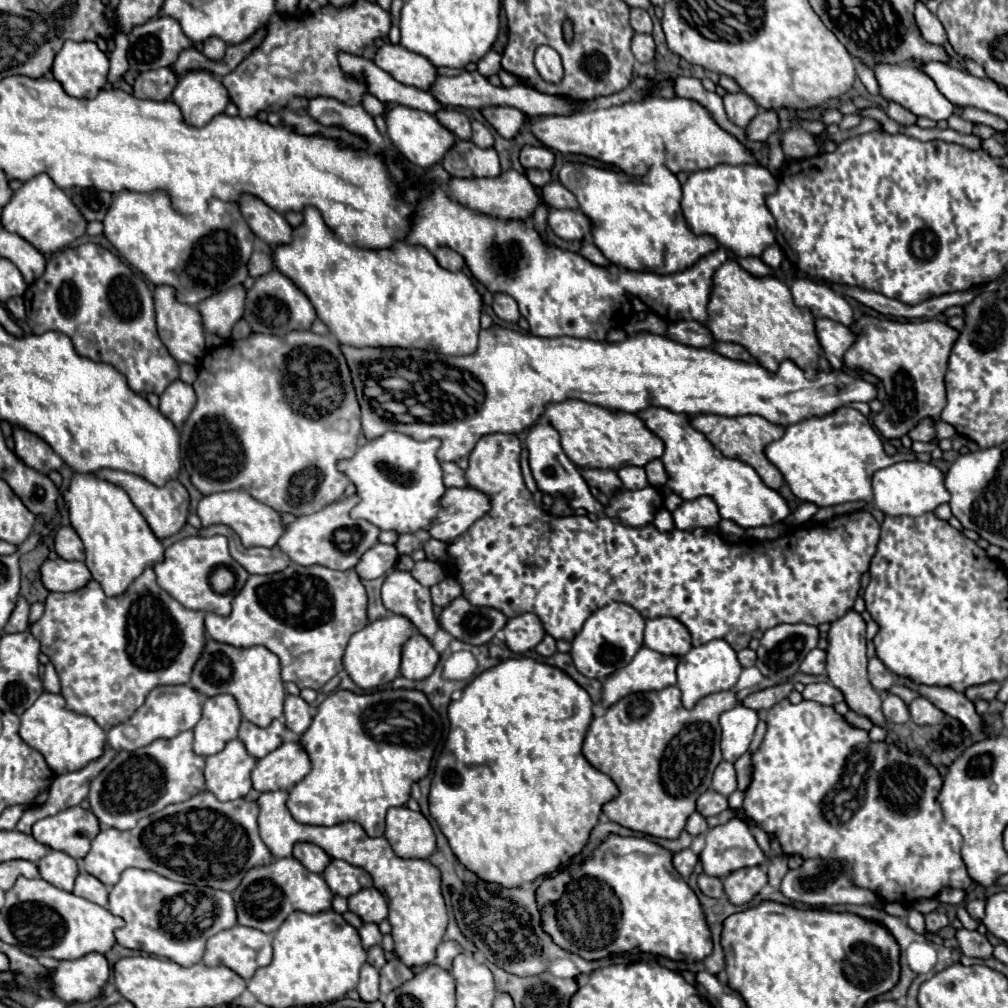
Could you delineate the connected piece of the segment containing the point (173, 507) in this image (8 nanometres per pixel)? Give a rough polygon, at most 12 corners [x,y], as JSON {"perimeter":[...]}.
{"perimeter":[[120,470],[96,476],[120,486],[160,540],[178,534],[190,496],[180,480],[156,484]]}

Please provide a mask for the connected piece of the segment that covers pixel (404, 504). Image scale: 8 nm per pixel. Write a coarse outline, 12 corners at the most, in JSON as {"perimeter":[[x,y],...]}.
{"perimeter":[[386,432],[340,466],[352,518],[430,530],[446,492],[438,438]]}

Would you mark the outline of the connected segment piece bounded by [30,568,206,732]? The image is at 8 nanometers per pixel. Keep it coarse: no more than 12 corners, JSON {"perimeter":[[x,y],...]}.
{"perimeter":[[150,568],[50,592],[30,632],[104,732],[188,684],[204,614]]}

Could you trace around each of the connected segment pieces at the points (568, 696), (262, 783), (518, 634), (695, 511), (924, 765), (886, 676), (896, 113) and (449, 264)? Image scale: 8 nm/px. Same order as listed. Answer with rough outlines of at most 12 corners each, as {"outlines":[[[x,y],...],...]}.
{"outlines":[[[508,658],[448,704],[432,818],[518,888],[586,846],[616,784],[593,702]],[[294,742],[258,760],[252,788],[292,790],[310,772]],[[536,614],[506,622],[504,640],[512,652],[536,648],[544,628]],[[712,498],[682,502],[674,512],[678,530],[718,532]],[[774,704],[744,814],[912,906],[972,884],[922,754]],[[876,656],[868,660],[868,680],[878,692],[894,682]],[[890,102],[886,114],[902,126],[918,120],[904,106]],[[448,246],[436,248],[438,264],[456,272],[464,268],[464,258]]]}

